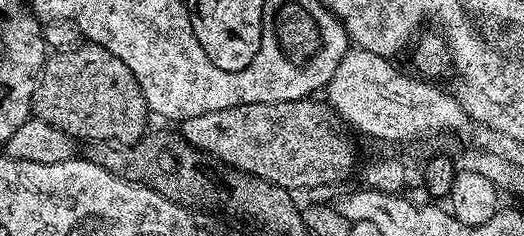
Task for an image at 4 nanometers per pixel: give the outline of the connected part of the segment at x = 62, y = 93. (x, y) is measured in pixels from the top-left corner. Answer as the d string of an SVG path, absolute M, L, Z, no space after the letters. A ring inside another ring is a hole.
M90 43L48 56L35 85L31 111L34 120L49 123L80 142L116 141L132 145L149 129L147 100L137 79L133 79L133 71L117 55L105 51L105 47Z

